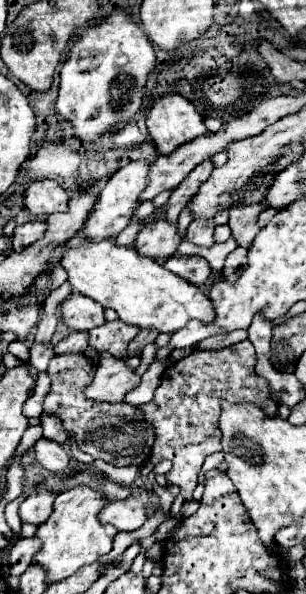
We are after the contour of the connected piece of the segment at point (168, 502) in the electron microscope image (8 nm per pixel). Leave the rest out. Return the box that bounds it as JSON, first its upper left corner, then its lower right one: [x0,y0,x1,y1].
[151,474,175,515]

